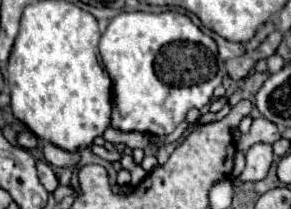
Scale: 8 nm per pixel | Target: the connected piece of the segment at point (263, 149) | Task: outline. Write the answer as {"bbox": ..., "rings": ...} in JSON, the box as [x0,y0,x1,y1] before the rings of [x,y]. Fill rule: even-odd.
{"bbox":[239,143,273,181],"rings":[[[257,143],[247,151],[247,167],[239,175],[243,181],[261,181],[265,179],[271,161],[273,161],[273,147],[265,143]]]}

